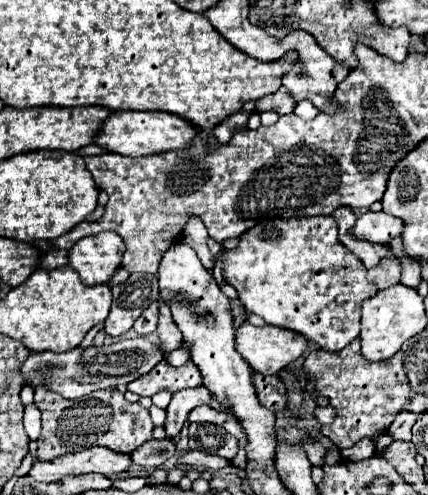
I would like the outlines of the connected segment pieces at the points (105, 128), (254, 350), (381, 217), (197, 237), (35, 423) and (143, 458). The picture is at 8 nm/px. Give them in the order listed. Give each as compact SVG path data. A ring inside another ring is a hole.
M114 112L104 120L100 134L94 136L94 144L102 146L106 152L122 156L148 156L170 150L184 150L196 134L200 132L190 122L166 112Z
M244 322L236 330L236 350L260 374L278 374L292 358L302 356L306 348L308 340L286 328L256 328L250 322Z
M368 210L354 224L354 234L360 240L380 242L380 244L388 244L392 238L400 236L402 230L404 230L404 222L386 212L370 212Z
M190 218L188 224L186 224L186 230L184 230L182 240L196 250L200 262L202 262L202 264L206 266L206 270L212 274L214 256L212 256L212 252L210 252L208 246L206 246L206 238L208 238L208 232L206 232L206 226L200 222L200 218Z
M28 404L24 408L24 428L30 440L38 440L40 436L40 410L34 404Z
M148 440L146 444L142 444L142 448L136 448L130 458L134 464L138 466L160 466L164 464L168 458L172 458L176 454L176 446L172 440Z

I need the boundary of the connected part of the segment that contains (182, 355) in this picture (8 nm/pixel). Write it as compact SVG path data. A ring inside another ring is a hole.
M178 348L178 350L174 350L174 352L168 352L164 358L168 360L170 366L182 366L182 364L188 362L188 350Z

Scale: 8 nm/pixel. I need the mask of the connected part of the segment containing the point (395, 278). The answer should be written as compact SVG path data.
M392 250L386 258L388 258L388 262L380 262L376 268L367 272L367 278L376 282L378 290L386 290L390 286L400 284L400 276L402 276L400 260L392 254Z

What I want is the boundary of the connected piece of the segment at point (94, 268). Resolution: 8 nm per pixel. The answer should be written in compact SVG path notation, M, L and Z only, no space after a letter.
M114 232L86 236L70 248L70 266L88 286L106 284L120 268L124 250L124 240Z

